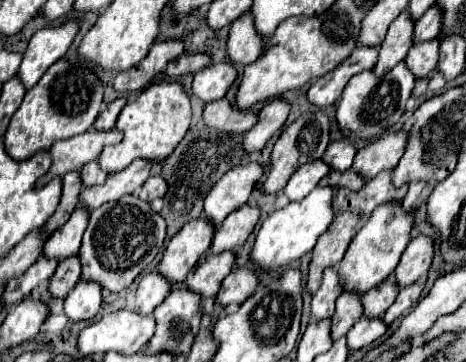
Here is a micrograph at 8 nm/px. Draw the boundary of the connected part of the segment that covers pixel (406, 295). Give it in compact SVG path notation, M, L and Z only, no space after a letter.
M418 281L418 283L412 283L412 285L408 285L408 287L400 289L396 301L394 301L392 307L384 313L382 319L384 319L386 323L392 323L394 319L398 319L404 311L408 311L408 309L410 309L418 299L420 299L422 289L424 289L424 281Z

